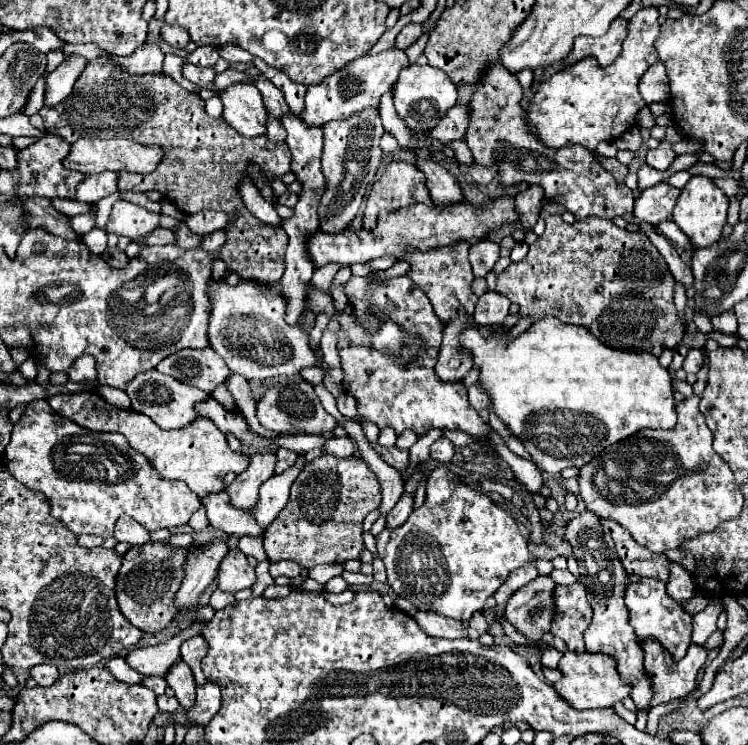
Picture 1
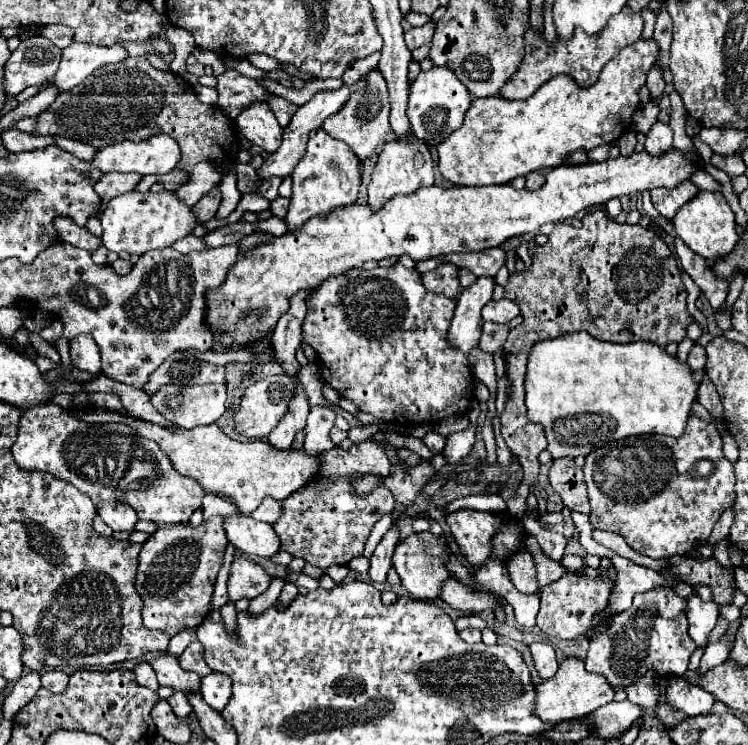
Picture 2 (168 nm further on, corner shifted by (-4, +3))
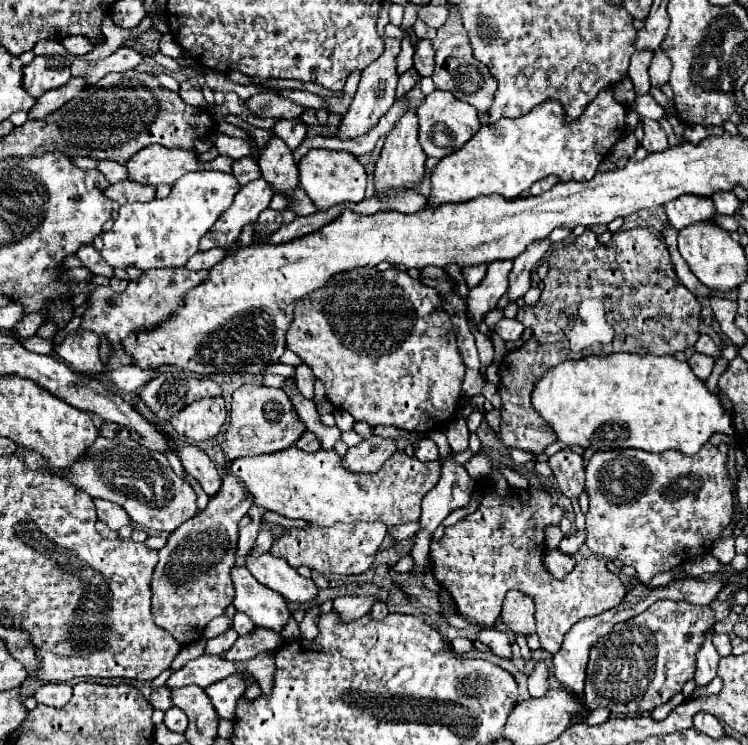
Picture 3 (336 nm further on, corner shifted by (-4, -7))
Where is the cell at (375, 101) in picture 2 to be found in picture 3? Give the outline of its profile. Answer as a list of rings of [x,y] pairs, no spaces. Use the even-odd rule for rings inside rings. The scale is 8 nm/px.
[[[386,40],[384,44],[386,44],[384,54],[376,62],[372,62],[366,70],[362,70],[362,80],[360,80],[360,86],[356,90],[356,96],[354,96],[348,112],[342,116],[340,126],[336,130],[336,136],[340,140],[354,140],[358,136],[368,134],[396,100],[396,84],[398,84],[396,56],[400,52],[400,40]]]

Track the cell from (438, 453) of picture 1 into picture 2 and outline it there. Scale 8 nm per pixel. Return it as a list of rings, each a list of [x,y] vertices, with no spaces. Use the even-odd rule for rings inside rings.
[[[430,432],[430,434],[426,434],[424,438],[422,438],[422,442],[430,448],[430,450],[434,450],[436,454],[440,454],[442,450],[444,450],[444,444],[446,444],[446,438],[442,436],[442,434],[436,434],[436,432]]]

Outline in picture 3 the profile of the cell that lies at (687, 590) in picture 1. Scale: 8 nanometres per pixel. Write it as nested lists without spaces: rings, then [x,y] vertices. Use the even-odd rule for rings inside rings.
[[[714,626],[712,630],[706,630],[704,634],[704,644],[702,644],[702,650],[698,650],[698,658],[696,658],[696,684],[708,684],[714,676],[716,676],[716,668],[718,668],[718,652],[712,644],[712,638],[714,638]]]

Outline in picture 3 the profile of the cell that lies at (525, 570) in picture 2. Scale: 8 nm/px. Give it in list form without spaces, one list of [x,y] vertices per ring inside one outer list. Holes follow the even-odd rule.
[[[510,590],[504,598],[502,620],[512,632],[524,636],[534,632],[534,598],[520,590]]]

